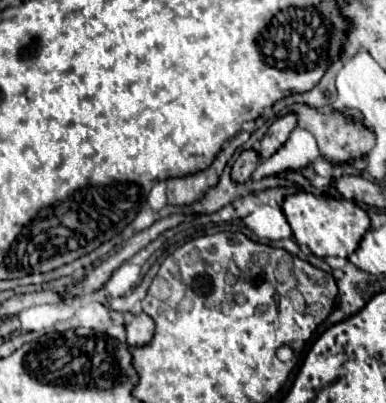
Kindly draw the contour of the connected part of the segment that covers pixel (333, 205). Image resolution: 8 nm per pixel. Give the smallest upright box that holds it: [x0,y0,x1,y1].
[282,191,370,257]

